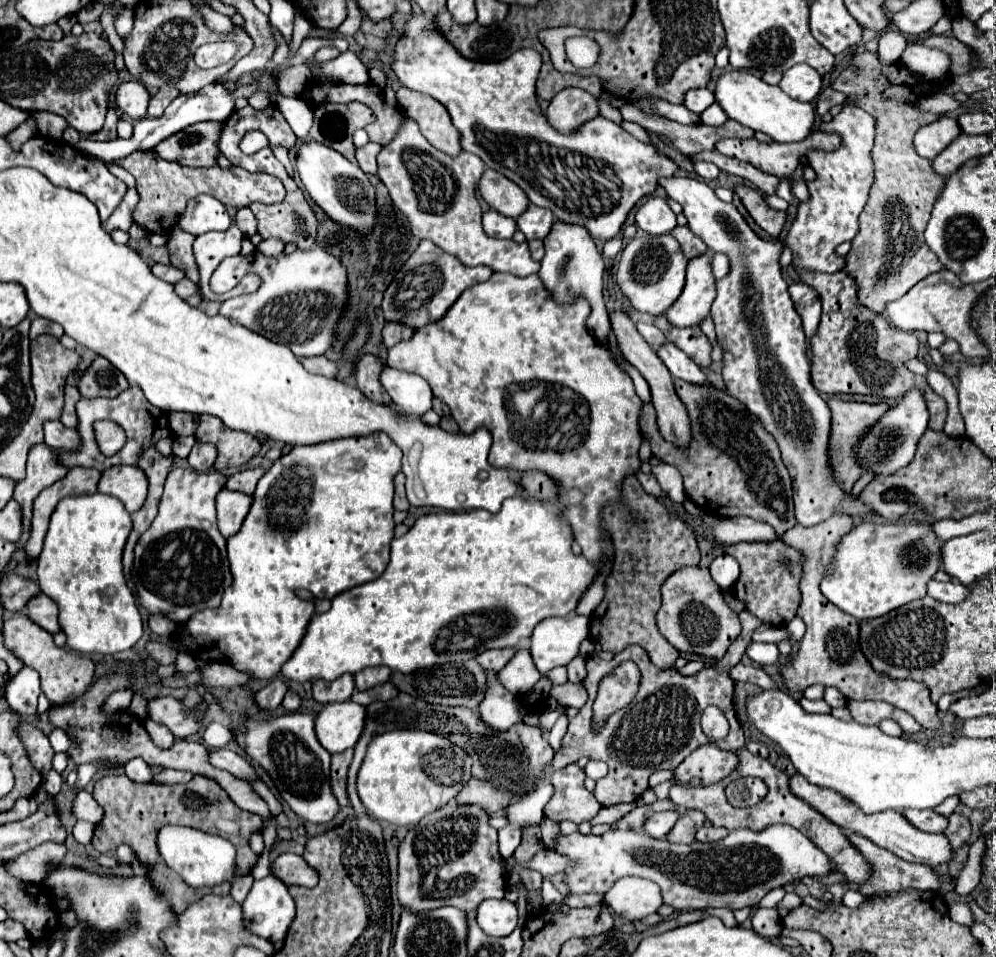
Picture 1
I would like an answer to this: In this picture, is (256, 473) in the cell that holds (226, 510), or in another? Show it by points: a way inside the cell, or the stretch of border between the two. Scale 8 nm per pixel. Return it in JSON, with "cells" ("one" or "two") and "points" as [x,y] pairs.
{"cells":"two","points":[[224,488],[252,496]]}

